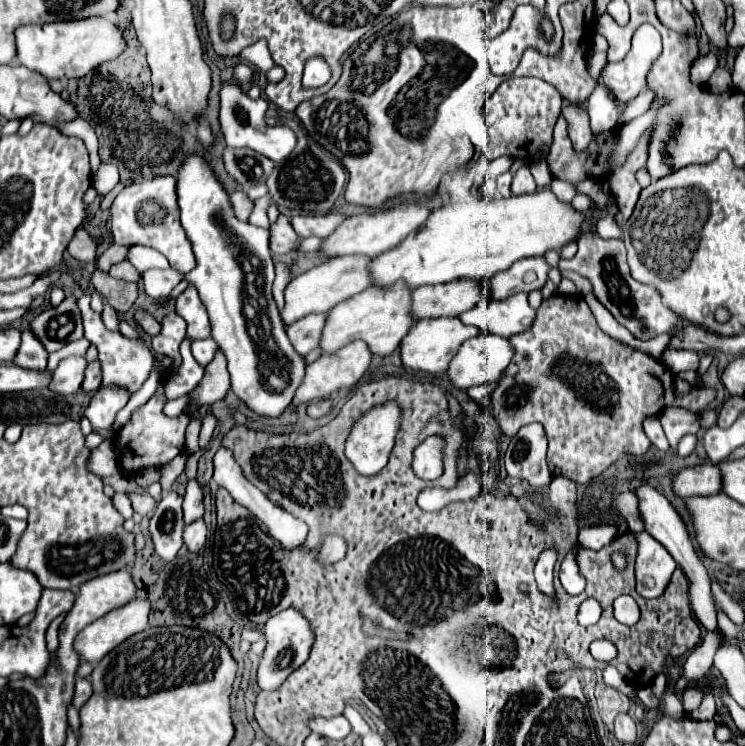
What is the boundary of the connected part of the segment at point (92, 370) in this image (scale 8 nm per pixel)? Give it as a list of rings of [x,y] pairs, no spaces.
[[[94,360],[88,364],[88,370],[86,370],[86,378],[84,378],[84,384],[82,388],[84,390],[98,390],[98,386],[102,384],[102,372],[100,372],[100,362]]]

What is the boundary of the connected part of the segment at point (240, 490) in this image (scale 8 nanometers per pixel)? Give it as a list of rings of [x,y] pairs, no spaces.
[[[220,448],[220,450],[214,454],[214,480],[216,480],[218,486],[226,488],[226,490],[230,492],[230,496],[232,496],[238,504],[246,506],[246,508],[256,516],[256,520],[258,520],[262,526],[266,526],[266,530],[270,532],[270,536],[274,536],[284,548],[294,550],[294,548],[300,548],[300,546],[304,544],[304,538],[306,538],[306,534],[308,534],[308,526],[306,526],[304,522],[300,522],[298,518],[294,518],[292,514],[288,514],[286,510],[274,506],[258,488],[254,488],[254,486],[244,478],[240,466],[238,466],[236,460],[232,458],[232,452],[226,450],[226,448]]]

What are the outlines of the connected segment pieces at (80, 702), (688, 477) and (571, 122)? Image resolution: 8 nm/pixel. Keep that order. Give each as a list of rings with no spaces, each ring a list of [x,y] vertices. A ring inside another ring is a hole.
[[[78,678],[76,680],[76,692],[74,692],[72,706],[76,706],[80,710],[86,704],[86,700],[90,700],[92,692],[94,692],[94,688],[90,686],[90,678]]]
[[[714,464],[686,468],[676,474],[672,488],[682,498],[712,496],[722,492],[722,474],[718,474],[718,466]]]
[[[565,104],[561,109],[561,114],[568,120],[570,140],[574,144],[574,150],[584,152],[588,148],[588,144],[592,142],[592,132],[590,132],[586,110],[580,106],[574,106],[574,104]]]

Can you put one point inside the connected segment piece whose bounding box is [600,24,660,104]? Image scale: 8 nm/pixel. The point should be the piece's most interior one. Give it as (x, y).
(625, 79)

